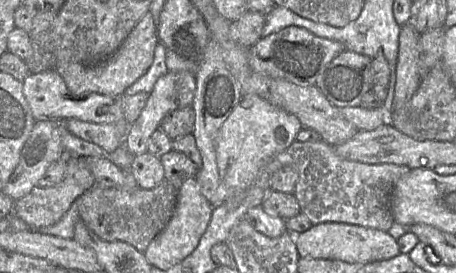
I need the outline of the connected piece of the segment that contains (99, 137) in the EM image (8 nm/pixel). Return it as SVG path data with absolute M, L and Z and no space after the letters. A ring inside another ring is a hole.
M66 119L63 123L71 134L98 145L108 154L120 147L120 135L114 124L85 122L78 119Z

